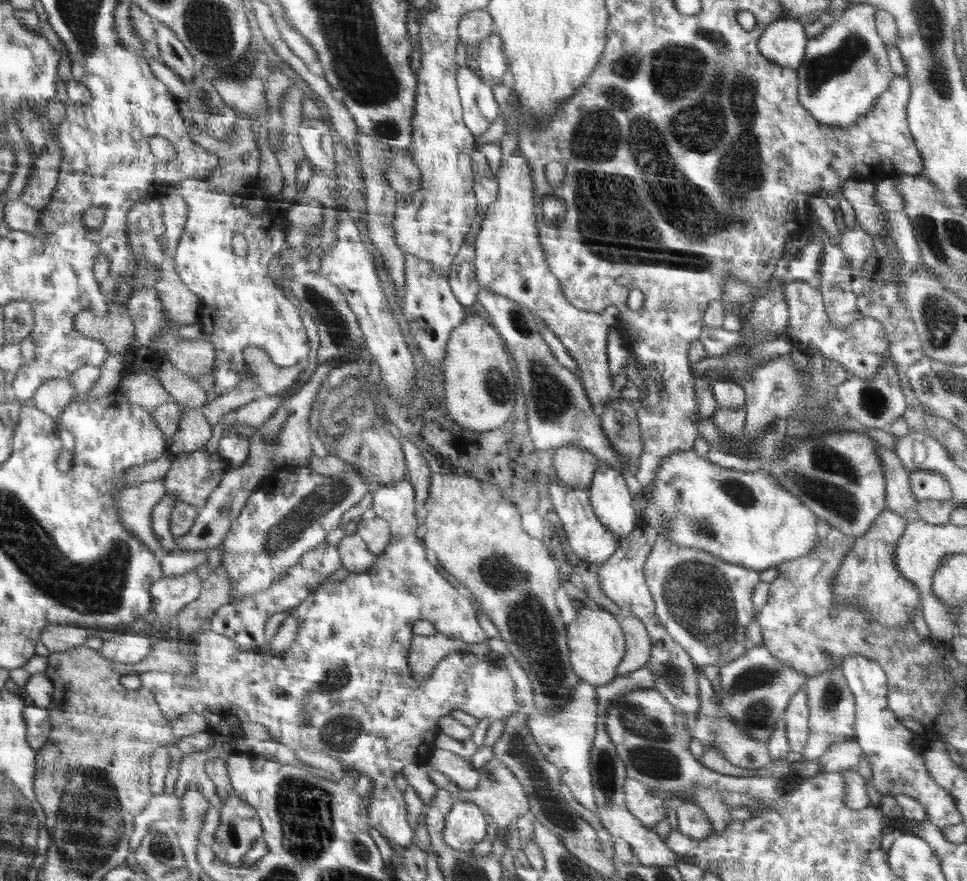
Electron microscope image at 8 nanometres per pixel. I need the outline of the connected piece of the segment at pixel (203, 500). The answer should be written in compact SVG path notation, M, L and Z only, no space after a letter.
M206 448L172 456L170 468L163 478L166 489L165 497L171 494L180 502L187 502L196 509L202 509L210 499L212 492L221 484L226 471L227 466L220 453L212 452L210 454Z

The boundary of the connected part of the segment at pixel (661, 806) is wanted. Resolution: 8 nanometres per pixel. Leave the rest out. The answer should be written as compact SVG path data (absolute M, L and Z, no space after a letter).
M634 777L626 778L623 792L627 810L649 828L654 828L661 820L667 818L664 801L646 788L646 784Z

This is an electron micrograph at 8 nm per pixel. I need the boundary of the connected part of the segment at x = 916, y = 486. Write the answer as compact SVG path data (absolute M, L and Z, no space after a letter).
M919 470L911 473L910 482L914 496L918 501L948 500L951 498L951 486L946 477L933 470Z

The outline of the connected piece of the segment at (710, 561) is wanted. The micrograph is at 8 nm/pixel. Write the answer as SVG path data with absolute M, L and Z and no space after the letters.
M662 531L661 533L657 532L657 537L652 545L652 550L644 563L643 573L646 584L648 585L648 590L655 602L655 613L659 618L660 624L662 624L667 630L667 633L690 655L690 658L695 665L700 668L704 665L717 667L724 666L725 664L740 658L740 656L747 651L747 648L745 647L746 627L752 622L752 619L755 618L756 613L764 606L764 604L766 604L769 597L769 583L761 581L760 571L723 561L717 556L711 555L699 548L680 546L679 544L669 541L667 539L667 532Z

